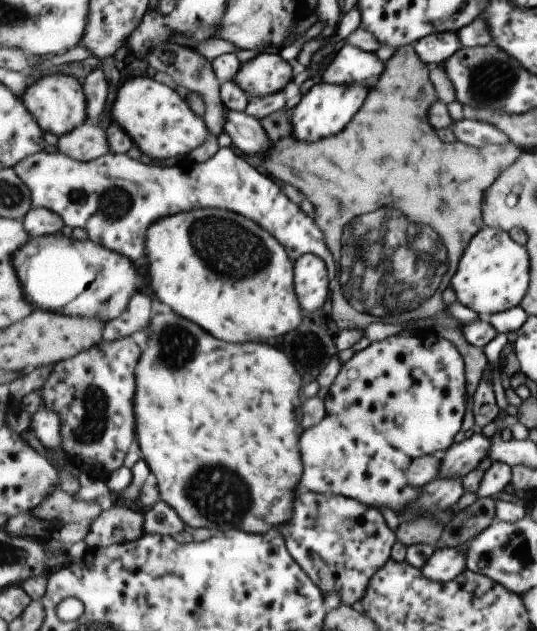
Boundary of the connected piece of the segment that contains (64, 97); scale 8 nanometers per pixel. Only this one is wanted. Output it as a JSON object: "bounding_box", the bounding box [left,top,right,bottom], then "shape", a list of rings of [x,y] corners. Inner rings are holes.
{"bounding_box":[22,74,88,137],"shape":[[[48,74],[32,83],[22,96],[26,108],[34,115],[36,122],[45,132],[52,132],[58,137],[68,134],[88,120],[88,95],[82,80],[64,74]]]}

